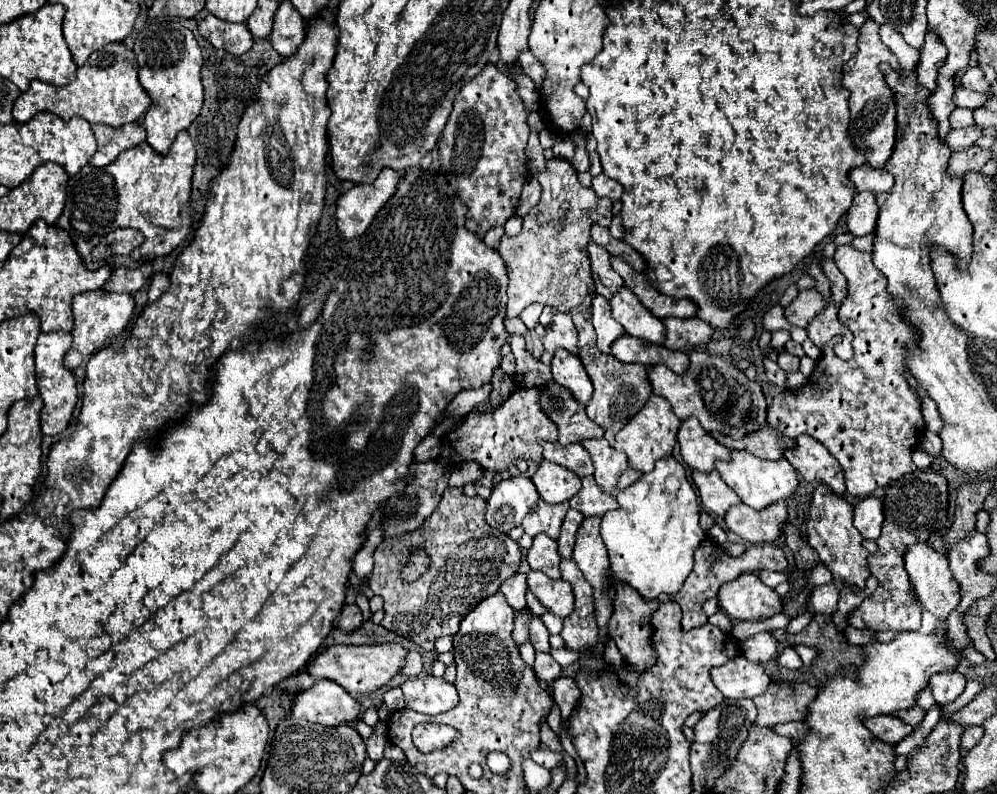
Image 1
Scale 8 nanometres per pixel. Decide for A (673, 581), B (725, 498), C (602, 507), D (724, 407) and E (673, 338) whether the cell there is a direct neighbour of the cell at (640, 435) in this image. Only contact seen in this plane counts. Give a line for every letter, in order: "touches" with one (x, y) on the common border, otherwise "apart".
A: touches (656, 462)
B: apart
C: apart
D: touches (669, 404)
E: apart

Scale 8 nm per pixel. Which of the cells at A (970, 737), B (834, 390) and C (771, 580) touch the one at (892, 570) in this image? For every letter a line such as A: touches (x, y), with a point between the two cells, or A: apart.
A: apart
B: touches (898, 478)
C: apart

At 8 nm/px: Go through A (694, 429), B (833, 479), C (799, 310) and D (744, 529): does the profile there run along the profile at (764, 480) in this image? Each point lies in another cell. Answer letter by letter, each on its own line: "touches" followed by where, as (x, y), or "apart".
A: touches (723, 460)
B: touches (792, 467)
C: apart
D: touches (762, 508)

